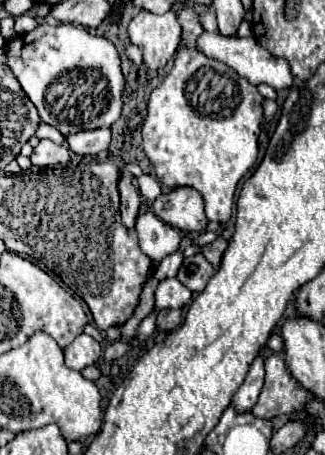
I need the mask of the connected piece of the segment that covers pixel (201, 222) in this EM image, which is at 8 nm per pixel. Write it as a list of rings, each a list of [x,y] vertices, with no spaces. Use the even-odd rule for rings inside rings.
[[[176,187],[152,203],[154,215],[180,231],[202,231],[208,225],[202,195],[194,187]]]

